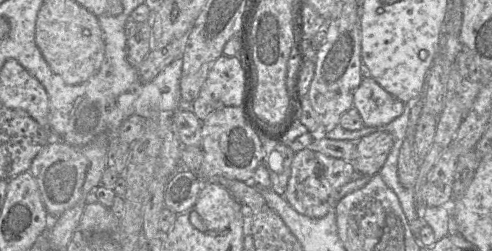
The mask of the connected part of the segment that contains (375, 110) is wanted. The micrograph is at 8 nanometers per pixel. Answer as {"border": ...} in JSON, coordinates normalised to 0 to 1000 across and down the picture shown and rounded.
{"border":[[[744,291],[717,375],[717,426],[730,446],[740,502],[778,506],[819,450],[823,410],[789,371]]]}

